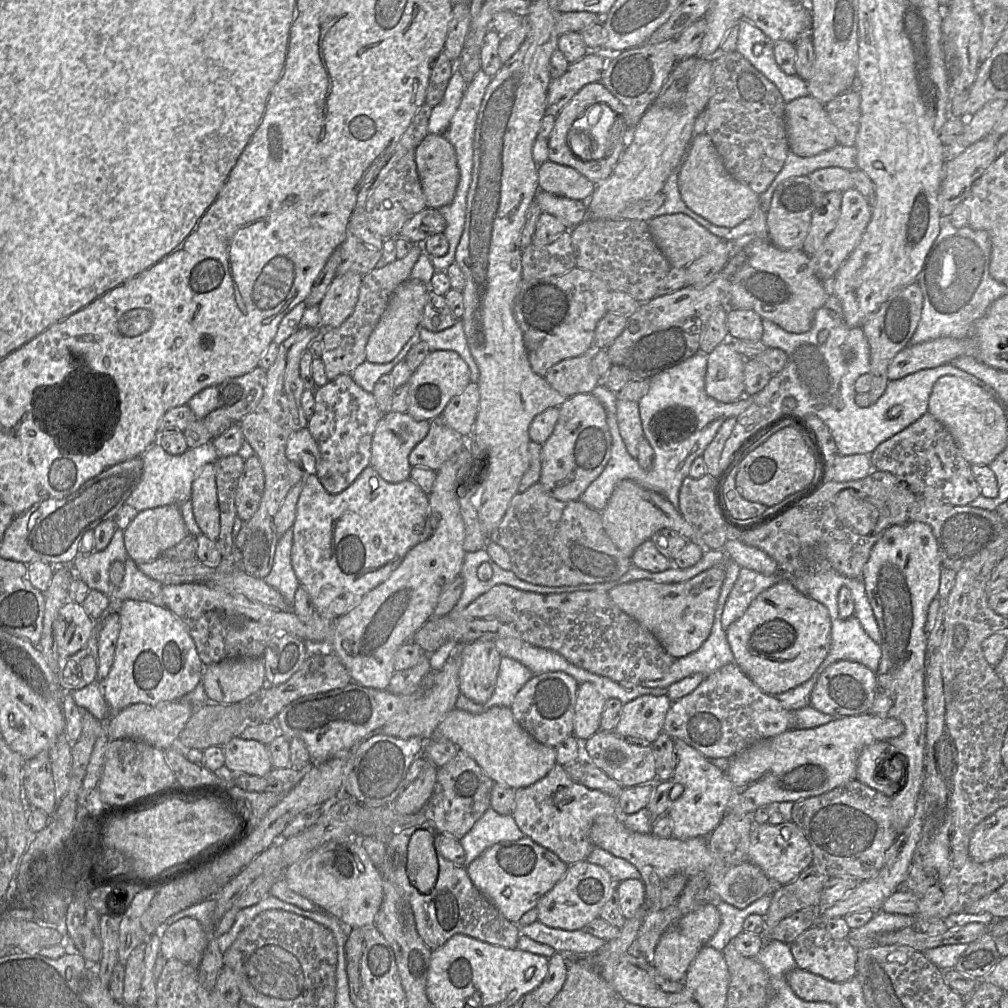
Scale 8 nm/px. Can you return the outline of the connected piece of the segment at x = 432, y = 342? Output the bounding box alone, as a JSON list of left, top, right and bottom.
[419,320,479,382]

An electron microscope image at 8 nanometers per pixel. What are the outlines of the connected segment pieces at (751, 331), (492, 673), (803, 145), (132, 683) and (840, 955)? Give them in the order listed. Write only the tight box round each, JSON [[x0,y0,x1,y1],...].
[[727,309,763,341],[459,639,501,704],[785,96,838,156],[100,599,205,717],[790,924,858,982]]

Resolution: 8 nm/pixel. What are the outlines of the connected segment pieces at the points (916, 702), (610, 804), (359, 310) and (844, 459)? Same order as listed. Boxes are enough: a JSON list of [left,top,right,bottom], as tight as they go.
[[862,522,941,834],[512,763,619,866],[321,244,422,381],[827,454,874,482]]

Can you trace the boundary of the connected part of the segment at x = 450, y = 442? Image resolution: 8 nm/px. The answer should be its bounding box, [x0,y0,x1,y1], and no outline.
[409,417,465,471]

